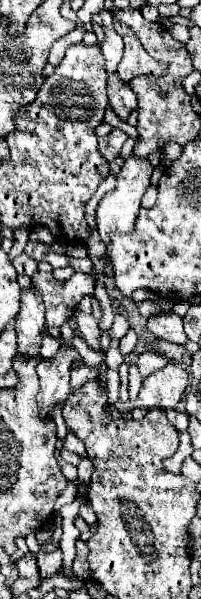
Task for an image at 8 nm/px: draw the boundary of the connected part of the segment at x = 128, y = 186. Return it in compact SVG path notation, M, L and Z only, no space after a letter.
M133 155L125 159L125 165L121 167L121 173L117 175L117 187L113 191L105 193L97 207L97 219L95 219L97 231L105 245L109 245L109 241L111 241L109 235L113 231L133 231L135 229L135 219L137 219L137 213L141 207L141 197L145 195L145 191L149 187L151 171L153 171L153 167L147 163L147 159L139 159Z

